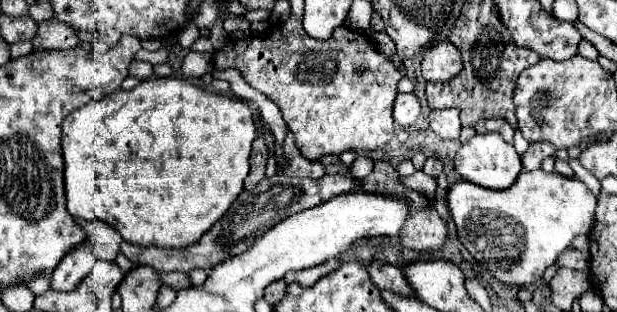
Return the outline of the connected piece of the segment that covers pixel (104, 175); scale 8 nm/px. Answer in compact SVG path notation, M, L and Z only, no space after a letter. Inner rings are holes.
M147 78L139 82L133 90L115 90L101 100L93 100L77 110L73 110L65 122L61 132L61 148L65 160L65 196L67 196L67 212L75 218L83 220L103 220L113 226L125 242L137 246L159 246L159 248L185 248L195 244L235 202L235 198L243 192L243 180L249 174L249 156L253 140L257 138L257 130L251 118L251 110L243 100L227 98L211 94L199 86L189 84L181 78Z

